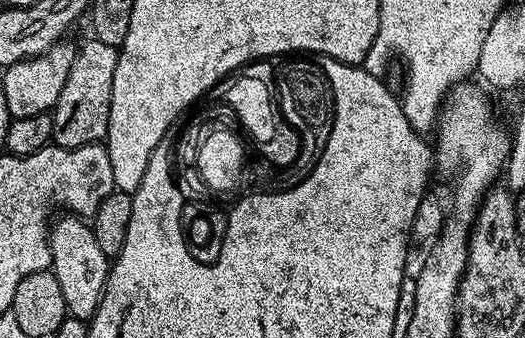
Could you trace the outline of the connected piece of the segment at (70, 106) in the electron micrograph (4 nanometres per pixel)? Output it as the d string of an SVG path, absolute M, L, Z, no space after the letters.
M90 37L86 44L78 47L76 57L72 61L72 73L68 73L68 81L60 97L56 101L52 118L52 143L55 147L83 147L89 143L102 143L108 133L108 113L112 105L112 77L116 73L116 61L119 48L104 45L104 41Z

